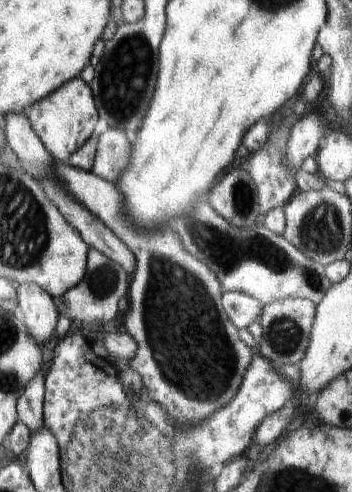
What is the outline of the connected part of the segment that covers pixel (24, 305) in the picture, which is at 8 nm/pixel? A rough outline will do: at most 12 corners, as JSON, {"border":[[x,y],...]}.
{"border":[[36,284],[16,285],[17,313],[39,343],[56,330],[53,297]]}

